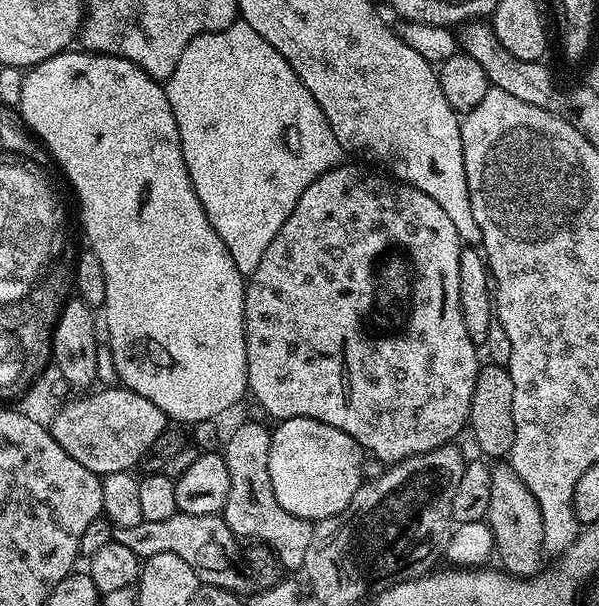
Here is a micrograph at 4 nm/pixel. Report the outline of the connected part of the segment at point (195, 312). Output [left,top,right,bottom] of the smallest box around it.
[18,49,248,425]

